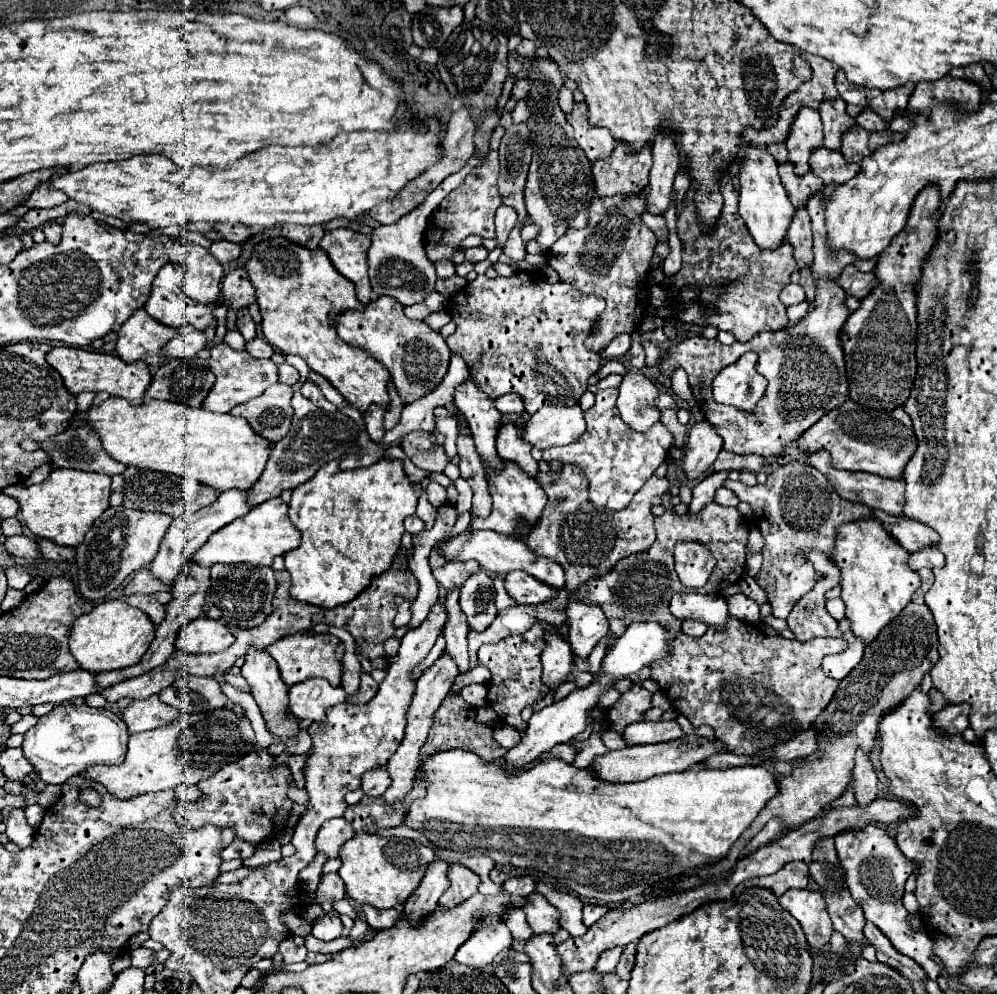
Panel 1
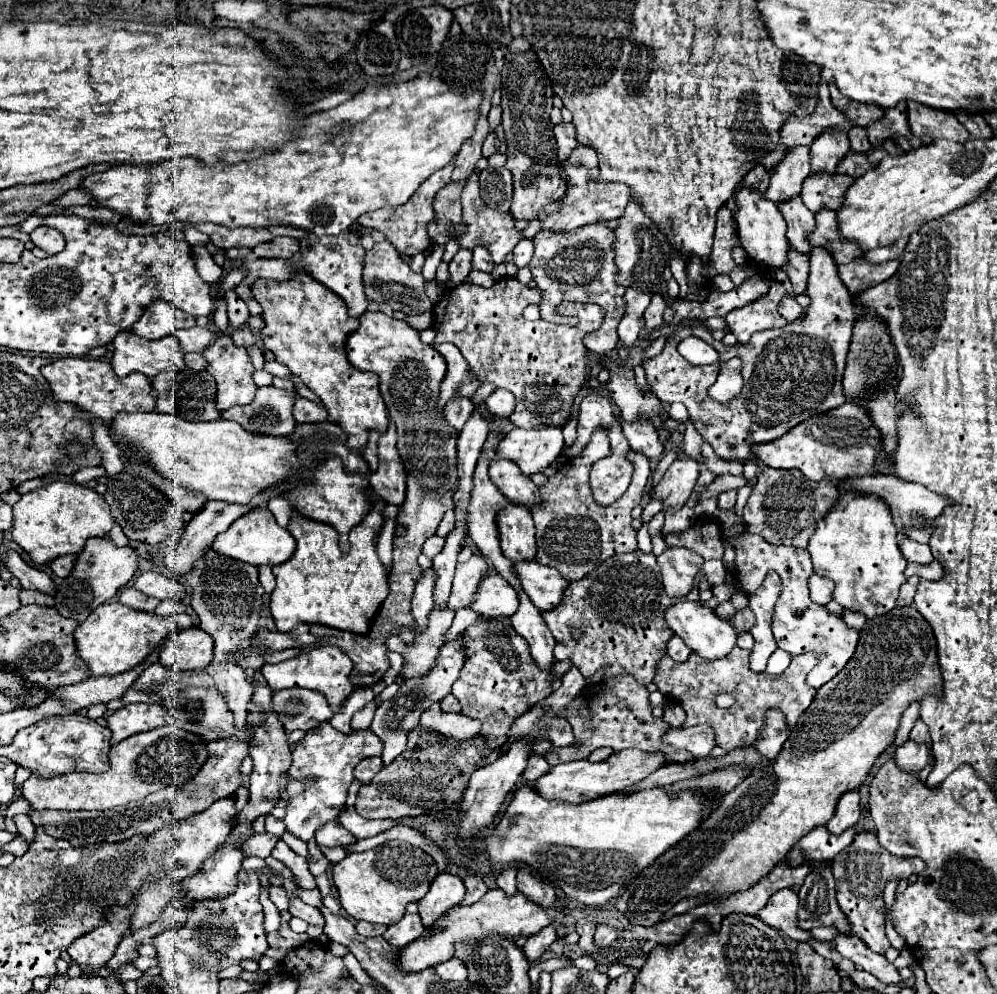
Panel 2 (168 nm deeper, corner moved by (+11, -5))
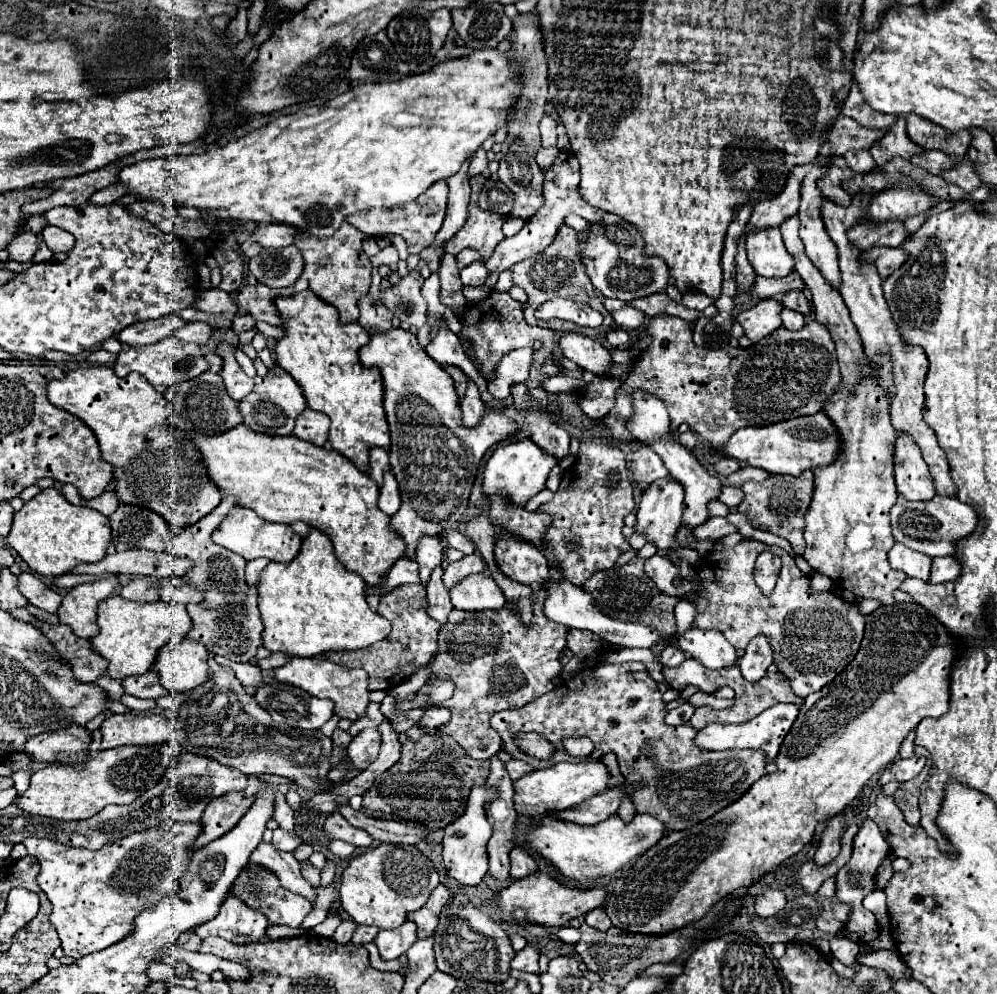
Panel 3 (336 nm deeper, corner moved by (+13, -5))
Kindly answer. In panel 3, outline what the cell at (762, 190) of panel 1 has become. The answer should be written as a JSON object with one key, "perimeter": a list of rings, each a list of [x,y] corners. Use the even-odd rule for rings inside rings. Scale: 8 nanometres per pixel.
{"perimeter":[[[779,228],[753,230],[747,234],[747,258],[755,268],[757,276],[765,278],[783,278],[787,276],[795,262],[785,250]]]}

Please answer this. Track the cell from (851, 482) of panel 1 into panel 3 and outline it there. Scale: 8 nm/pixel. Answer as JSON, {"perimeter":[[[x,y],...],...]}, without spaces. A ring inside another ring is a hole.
{"perimeter":[[[935,496],[929,502],[909,502],[905,498],[899,498],[891,510],[891,526],[895,542],[901,542],[907,548],[923,552],[931,558],[955,554],[957,542],[975,532],[977,520],[979,520],[977,512],[969,504],[963,504],[957,498],[941,498],[941,496]]]}

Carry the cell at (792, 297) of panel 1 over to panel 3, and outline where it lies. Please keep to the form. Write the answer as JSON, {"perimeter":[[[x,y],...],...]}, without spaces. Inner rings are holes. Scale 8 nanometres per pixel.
{"perimeter":[[[783,308],[781,318],[783,318],[783,326],[785,326],[787,330],[801,330],[801,328],[805,326],[805,318],[803,318],[801,314],[793,312],[793,310],[785,310],[785,308]]]}

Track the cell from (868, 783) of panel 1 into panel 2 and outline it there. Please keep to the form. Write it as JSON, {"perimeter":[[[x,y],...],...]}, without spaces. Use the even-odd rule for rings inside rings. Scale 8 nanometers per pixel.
{"perimeter":[[[849,790],[849,792],[839,796],[837,810],[835,810],[833,818],[827,822],[827,828],[831,830],[831,834],[839,834],[845,828],[853,826],[859,820],[859,814],[861,814],[859,792],[857,790]]]}

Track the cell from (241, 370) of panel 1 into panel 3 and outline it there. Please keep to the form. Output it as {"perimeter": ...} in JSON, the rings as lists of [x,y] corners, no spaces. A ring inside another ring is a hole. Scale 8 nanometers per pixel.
{"perimeter":[[[219,344],[217,348],[215,348],[215,352],[219,354],[219,356],[223,356],[223,370],[219,372],[221,374],[221,378],[225,380],[225,386],[227,386],[227,392],[229,392],[229,396],[233,398],[233,400],[241,400],[241,398],[245,398],[251,390],[253,390],[253,386],[255,386],[255,382],[253,382],[253,378],[249,378],[245,372],[243,372],[243,368],[237,364],[237,360],[235,360],[235,348],[231,346],[231,344]]]}

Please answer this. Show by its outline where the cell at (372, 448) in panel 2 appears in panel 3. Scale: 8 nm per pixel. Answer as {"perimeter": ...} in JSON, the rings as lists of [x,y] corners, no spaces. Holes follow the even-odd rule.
{"perimeter":[[[373,448],[371,450],[371,472],[369,476],[381,486],[383,484],[383,474],[389,472],[391,466],[389,466],[389,454],[381,448]]]}

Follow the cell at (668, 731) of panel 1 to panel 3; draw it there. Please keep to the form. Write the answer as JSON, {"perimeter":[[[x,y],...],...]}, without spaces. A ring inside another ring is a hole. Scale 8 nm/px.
{"perimeter":[[[777,704],[771,706],[769,710],[765,710],[761,716],[755,716],[749,722],[743,724],[735,724],[735,726],[721,726],[721,724],[709,724],[703,730],[697,732],[695,736],[695,744],[703,750],[727,750],[727,748],[761,748],[767,752],[767,760],[773,762],[779,754],[781,742],[785,738],[785,734],[789,732],[791,724],[795,722],[795,716],[799,712],[799,706],[793,704]]]}

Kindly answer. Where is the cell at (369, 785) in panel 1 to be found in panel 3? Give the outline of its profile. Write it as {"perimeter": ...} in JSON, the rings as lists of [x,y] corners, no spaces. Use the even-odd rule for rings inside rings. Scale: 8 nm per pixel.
{"perimeter":[[[377,728],[361,730],[347,748],[347,756],[357,770],[365,770],[373,758],[377,758],[377,750],[381,744],[381,734]]]}

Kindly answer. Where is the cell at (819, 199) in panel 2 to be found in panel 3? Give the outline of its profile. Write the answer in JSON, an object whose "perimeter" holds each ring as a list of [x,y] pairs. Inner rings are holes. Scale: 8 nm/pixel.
{"perimeter":[[[861,194],[861,196],[855,196],[851,206],[837,206],[835,202],[829,202],[825,200],[823,202],[823,220],[825,220],[825,228],[831,236],[831,240],[835,242],[837,250],[839,250],[839,268],[841,268],[841,284],[839,284],[839,294],[843,298],[843,302],[847,304],[849,312],[851,312],[851,320],[853,324],[857,326],[857,332],[861,336],[861,342],[863,342],[863,348],[865,348],[865,354],[869,358],[875,358],[877,354],[885,352],[891,356],[891,362],[893,362],[893,380],[895,380],[895,388],[897,388],[897,394],[893,396],[893,402],[891,402],[891,422],[893,422],[893,428],[897,434],[909,434],[915,444],[921,448],[921,454],[931,470],[931,478],[933,478],[933,484],[935,484],[935,492],[939,496],[957,496],[957,486],[955,482],[951,480],[949,476],[949,464],[947,464],[947,458],[945,458],[945,452],[939,448],[937,444],[937,438],[935,438],[935,432],[927,426],[927,422],[923,418],[919,418],[923,414],[923,408],[925,408],[925,392],[923,392],[923,382],[925,382],[925,376],[927,376],[927,370],[929,370],[929,362],[927,362],[927,356],[923,352],[921,346],[911,346],[907,344],[901,334],[897,332],[899,328],[895,326],[893,318],[891,318],[891,312],[887,308],[887,302],[883,298],[883,290],[881,290],[881,284],[883,280],[879,278],[877,270],[873,268],[873,264],[863,264],[859,262],[861,260],[861,250],[855,248],[849,238],[847,238],[847,232],[859,224],[861,220],[867,218],[867,200],[871,200],[869,196]]]}

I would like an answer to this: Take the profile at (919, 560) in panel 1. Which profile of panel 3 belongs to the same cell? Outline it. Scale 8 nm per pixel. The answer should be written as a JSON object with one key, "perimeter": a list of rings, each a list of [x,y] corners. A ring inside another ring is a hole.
{"perimeter":[[[955,556],[933,558],[933,568],[931,568],[931,582],[933,584],[955,580],[959,574],[961,574],[961,564]]]}

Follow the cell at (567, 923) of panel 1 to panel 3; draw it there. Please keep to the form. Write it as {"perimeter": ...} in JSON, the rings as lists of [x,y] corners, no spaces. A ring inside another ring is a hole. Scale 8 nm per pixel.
{"perimeter":[[[515,846],[515,848],[511,850],[511,868],[509,868],[511,878],[517,878],[517,880],[519,880],[519,878],[525,878],[525,876],[529,876],[529,874],[533,874],[533,872],[537,872],[535,860],[527,854],[525,848]]]}

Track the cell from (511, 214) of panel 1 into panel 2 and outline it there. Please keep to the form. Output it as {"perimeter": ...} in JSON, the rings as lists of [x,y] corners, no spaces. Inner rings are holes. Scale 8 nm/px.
{"perimeter":[[[475,246],[473,248],[473,268],[475,270],[483,270],[483,272],[491,272],[495,266],[495,262],[491,260],[491,254],[487,252],[487,246]]]}

